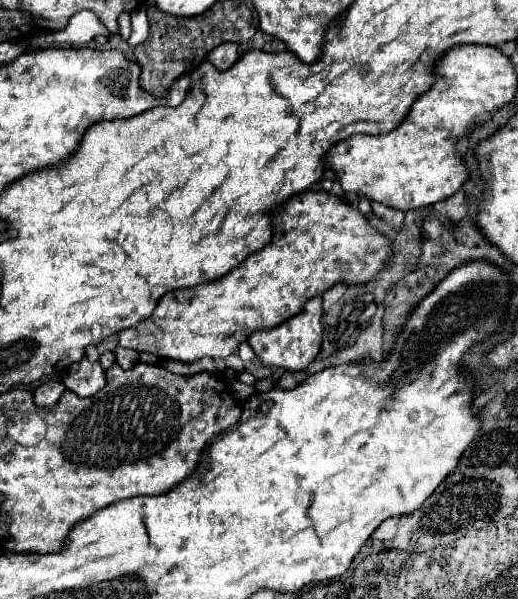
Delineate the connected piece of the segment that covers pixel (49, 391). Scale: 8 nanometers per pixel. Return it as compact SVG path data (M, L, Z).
M51 379L51 381L45 381L37 391L35 391L35 403L37 405L43 405L43 403L57 403L57 399L61 397L61 393L65 391L65 385L63 381L59 379Z

